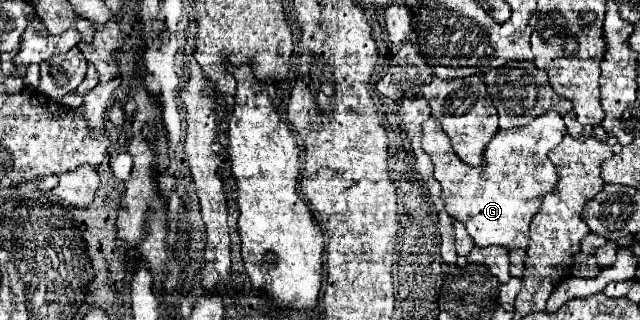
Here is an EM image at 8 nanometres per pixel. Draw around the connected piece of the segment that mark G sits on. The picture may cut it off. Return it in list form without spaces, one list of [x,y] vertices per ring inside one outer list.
[[[548,111],[528,125],[500,129],[484,149],[484,163],[472,167],[456,155],[440,123],[430,117],[422,125],[422,149],[434,163],[434,177],[442,185],[446,213],[464,223],[474,245],[526,249],[528,223],[558,179],[554,163],[548,159],[548,151],[556,147],[564,135],[564,121],[556,111]]]

